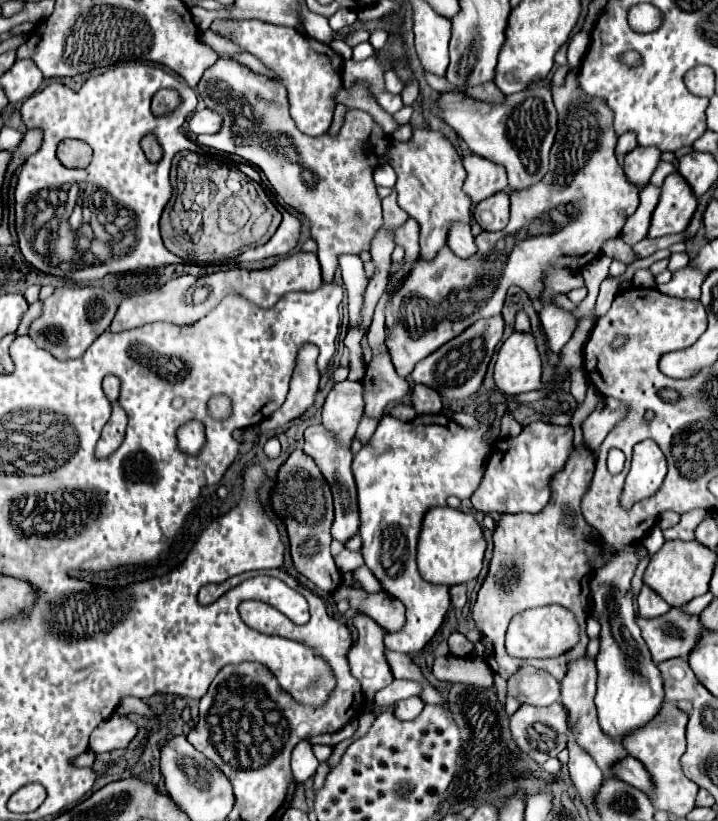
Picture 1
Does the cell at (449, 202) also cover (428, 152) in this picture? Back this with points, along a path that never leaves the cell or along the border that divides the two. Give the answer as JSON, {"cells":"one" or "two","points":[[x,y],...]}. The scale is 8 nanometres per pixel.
{"cells":"one","points":[[439,176]]}

